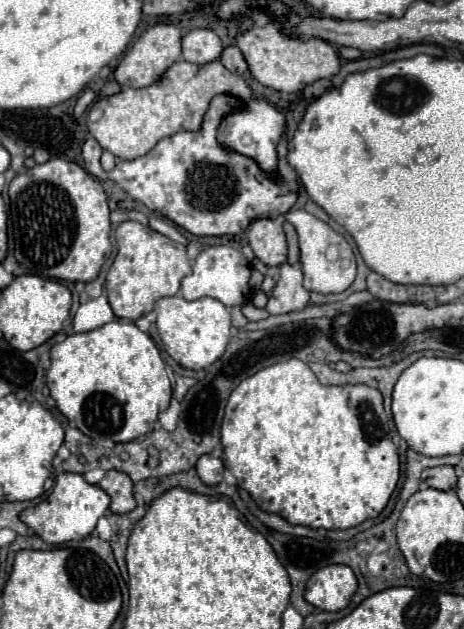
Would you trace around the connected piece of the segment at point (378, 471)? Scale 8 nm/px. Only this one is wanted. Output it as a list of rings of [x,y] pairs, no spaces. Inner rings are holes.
[[[295,357],[257,371],[255,375],[247,377],[245,381],[241,381],[233,389],[229,403],[225,407],[225,419],[223,419],[223,427],[221,427],[221,444],[223,446],[222,460],[224,466],[235,475],[237,485],[253,497],[253,501],[259,505],[259,509],[263,509],[267,513],[277,513],[283,519],[287,519],[291,525],[305,525],[305,527],[313,527],[313,529],[319,529],[319,527],[323,527],[323,529],[355,527],[367,519],[377,517],[385,509],[385,505],[387,505],[387,501],[389,501],[389,497],[391,497],[391,493],[399,481],[399,453],[397,453],[397,447],[389,435],[381,393],[375,387],[367,387],[367,385],[343,385],[343,387],[321,385],[317,381],[317,377],[313,375],[313,371],[303,361],[297,361]]]

